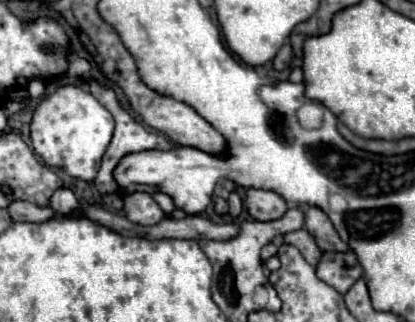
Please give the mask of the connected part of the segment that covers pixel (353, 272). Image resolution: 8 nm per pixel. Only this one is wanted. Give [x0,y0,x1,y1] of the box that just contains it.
[316,252,362,294]

